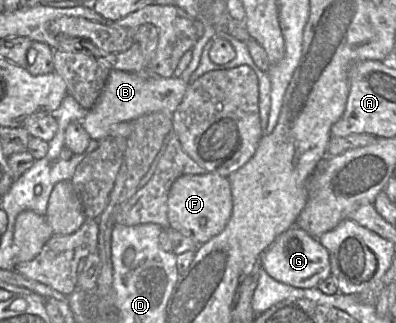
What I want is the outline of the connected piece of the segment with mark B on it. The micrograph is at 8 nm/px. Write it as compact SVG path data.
M111 70L104 88L87 115L81 121L92 140L100 141L109 136L110 129L121 122L132 122L152 112L165 112L172 116L181 103L188 83L179 78L162 78L148 72Z

